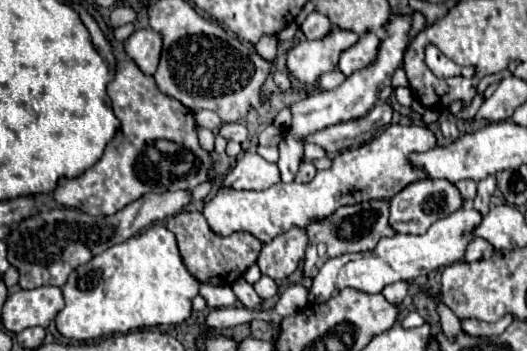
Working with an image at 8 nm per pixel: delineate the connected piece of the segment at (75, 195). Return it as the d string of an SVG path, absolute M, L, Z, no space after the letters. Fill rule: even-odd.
M120 60L116 78L108 86L108 96L112 100L112 110L120 118L122 126L114 140L106 146L106 152L98 160L98 164L94 164L74 180L62 178L58 182L54 190L58 204L82 210L86 214L112 216L144 194L162 194L176 190L190 192L196 186L212 180L214 158L198 142L198 124L194 112L176 98L160 92L154 76L144 74L134 60ZM158 140L176 142L182 156L172 162L156 148Z

